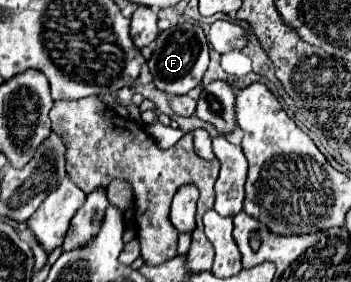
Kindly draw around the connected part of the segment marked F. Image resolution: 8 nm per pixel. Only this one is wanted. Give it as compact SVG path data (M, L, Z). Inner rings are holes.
M185 22L185 24L173 26L173 28L161 32L155 40L153 56L149 58L147 66L151 70L155 86L161 92L171 94L171 96L187 94L189 90L193 90L195 86L201 84L201 78L209 66L209 44L207 44L203 30L193 22Z

